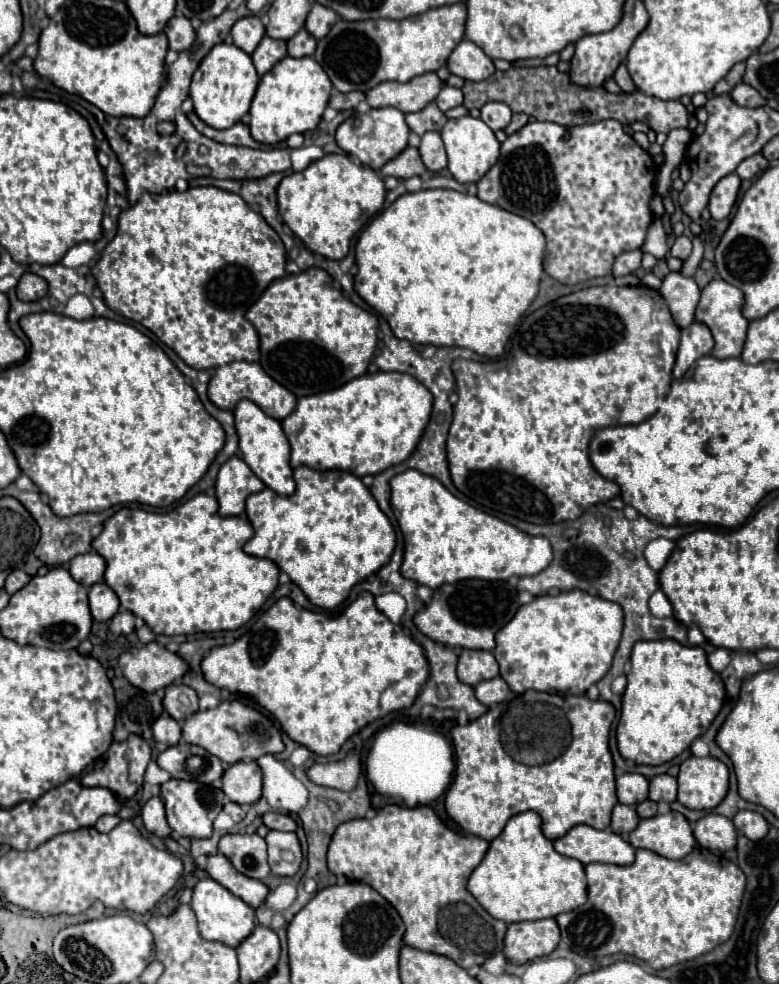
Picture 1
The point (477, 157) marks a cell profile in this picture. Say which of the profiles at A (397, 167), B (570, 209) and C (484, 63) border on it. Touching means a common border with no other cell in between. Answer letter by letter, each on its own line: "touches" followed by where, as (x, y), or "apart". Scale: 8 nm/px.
A: apart
B: touches (491, 166)
C: apart

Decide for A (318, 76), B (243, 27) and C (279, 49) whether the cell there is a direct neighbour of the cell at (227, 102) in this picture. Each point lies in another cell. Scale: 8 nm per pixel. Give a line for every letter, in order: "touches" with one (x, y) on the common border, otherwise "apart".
A: touches (254, 94)
B: touches (239, 48)
C: touches (254, 65)

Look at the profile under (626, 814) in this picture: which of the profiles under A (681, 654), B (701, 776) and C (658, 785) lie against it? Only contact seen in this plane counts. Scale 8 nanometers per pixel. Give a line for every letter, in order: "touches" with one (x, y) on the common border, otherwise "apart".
A: apart
B: apart
C: apart

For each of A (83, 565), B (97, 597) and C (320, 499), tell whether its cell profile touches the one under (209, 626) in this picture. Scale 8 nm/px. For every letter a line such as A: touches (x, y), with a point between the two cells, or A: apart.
A: touches (104, 560)
B: touches (114, 592)
C: touches (253, 554)

